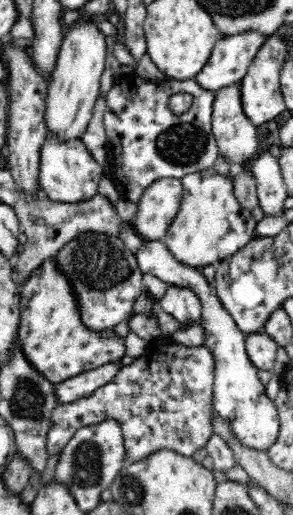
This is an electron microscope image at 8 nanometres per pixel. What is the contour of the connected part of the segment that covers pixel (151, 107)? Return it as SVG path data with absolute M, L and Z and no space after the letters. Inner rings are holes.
M135 73L118 77L114 86L105 97L104 126L108 150L114 154L116 170L111 180L115 183L122 198L131 203L138 203L144 188L162 178L184 178L185 174L211 169L218 158L218 145L211 127L215 91L202 88L196 79L176 81L164 77L159 82L143 81ZM176 92L192 94L193 104L188 112L175 116L168 108L168 98Z

